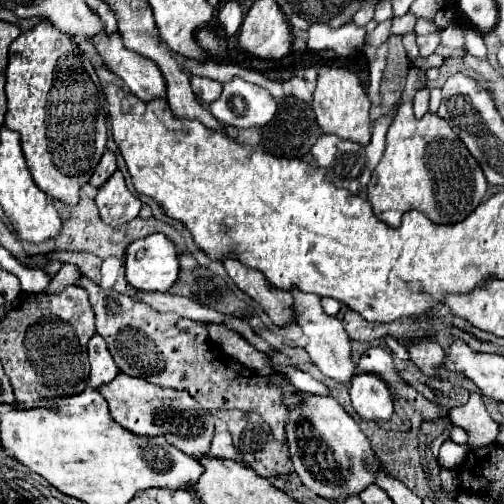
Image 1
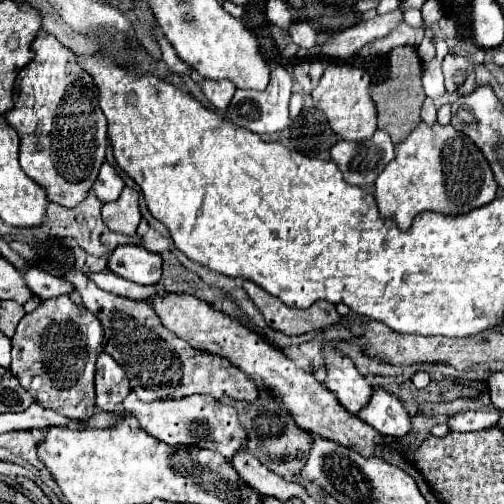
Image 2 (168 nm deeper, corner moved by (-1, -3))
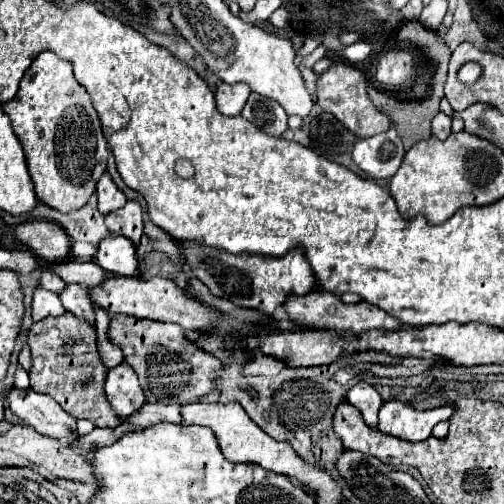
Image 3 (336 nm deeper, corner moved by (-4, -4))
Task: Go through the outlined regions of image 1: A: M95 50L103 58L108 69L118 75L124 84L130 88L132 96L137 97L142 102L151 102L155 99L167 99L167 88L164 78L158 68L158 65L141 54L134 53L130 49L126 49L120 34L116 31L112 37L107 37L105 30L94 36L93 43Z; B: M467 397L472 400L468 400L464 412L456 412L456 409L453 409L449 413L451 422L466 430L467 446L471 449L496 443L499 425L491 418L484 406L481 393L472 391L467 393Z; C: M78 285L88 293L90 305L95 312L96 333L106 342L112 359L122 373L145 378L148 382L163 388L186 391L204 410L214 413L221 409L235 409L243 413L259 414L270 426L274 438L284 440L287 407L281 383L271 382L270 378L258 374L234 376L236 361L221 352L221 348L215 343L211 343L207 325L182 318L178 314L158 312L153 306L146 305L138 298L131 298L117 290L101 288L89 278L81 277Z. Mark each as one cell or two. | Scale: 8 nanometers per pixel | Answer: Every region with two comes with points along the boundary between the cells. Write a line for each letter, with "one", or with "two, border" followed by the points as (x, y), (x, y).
A: one
B: one
C: one

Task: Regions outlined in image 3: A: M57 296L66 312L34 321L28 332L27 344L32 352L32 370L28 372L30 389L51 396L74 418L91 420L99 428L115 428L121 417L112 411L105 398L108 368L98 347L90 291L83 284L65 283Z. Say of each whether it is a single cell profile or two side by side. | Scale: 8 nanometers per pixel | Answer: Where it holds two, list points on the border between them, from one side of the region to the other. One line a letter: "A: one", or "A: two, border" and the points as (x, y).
A: two, border (66, 311), (73, 313), (79, 318), (85, 318), (93, 324)

